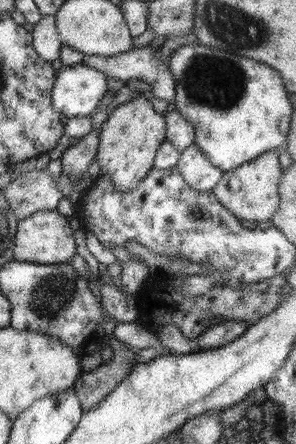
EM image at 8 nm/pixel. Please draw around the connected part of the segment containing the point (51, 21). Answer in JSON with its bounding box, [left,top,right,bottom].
[32,16,63,61]

